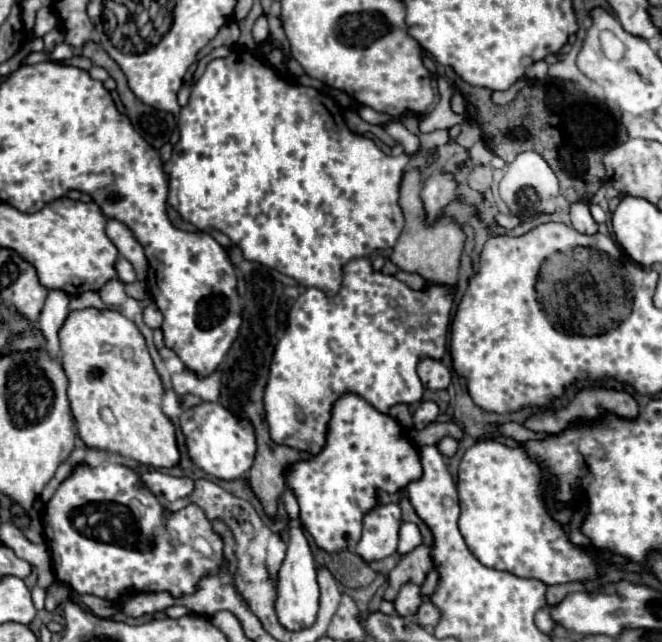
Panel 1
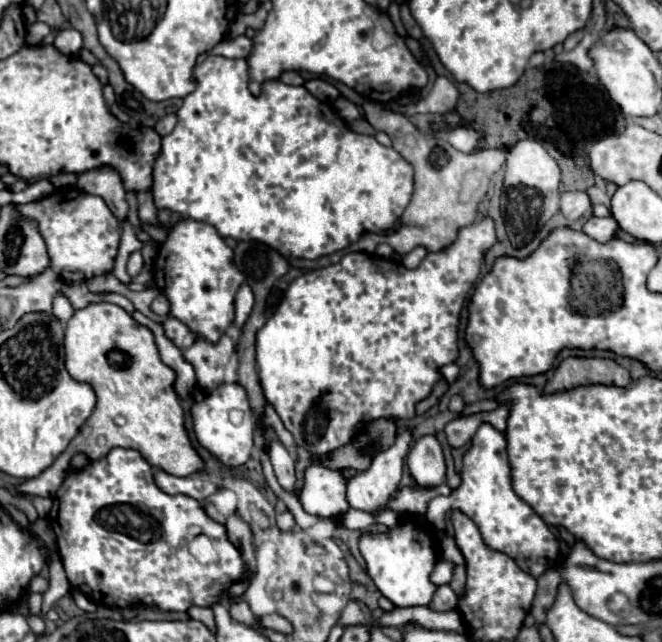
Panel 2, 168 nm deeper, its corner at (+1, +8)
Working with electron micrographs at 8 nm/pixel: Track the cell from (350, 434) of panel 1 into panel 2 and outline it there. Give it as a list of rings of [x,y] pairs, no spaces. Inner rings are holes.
[[[311,465],[305,471],[305,487],[301,491],[303,509],[319,517],[337,517],[349,509],[345,499],[345,477],[323,465]]]

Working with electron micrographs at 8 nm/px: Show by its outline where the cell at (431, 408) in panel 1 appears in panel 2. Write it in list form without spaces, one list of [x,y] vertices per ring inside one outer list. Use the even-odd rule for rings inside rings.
[[[405,431],[405,433],[397,435],[395,443],[393,443],[389,449],[381,451],[381,453],[373,459],[373,463],[369,465],[369,469],[365,469],[365,471],[349,477],[349,479],[347,479],[347,503],[349,503],[349,507],[361,509],[361,511],[369,511],[369,513],[373,513],[373,511],[383,511],[385,505],[387,505],[387,501],[389,501],[389,499],[393,497],[393,493],[397,491],[397,485],[399,485],[399,481],[401,481],[403,461],[405,461],[405,455],[407,455],[409,447],[411,447],[411,431]]]

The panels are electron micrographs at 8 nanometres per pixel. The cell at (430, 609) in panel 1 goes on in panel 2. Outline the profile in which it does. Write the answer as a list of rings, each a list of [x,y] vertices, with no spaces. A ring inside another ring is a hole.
[[[441,585],[433,595],[433,603],[429,607],[433,611],[453,611],[457,609],[457,603],[459,603],[459,597],[455,595],[455,591],[449,585]]]

